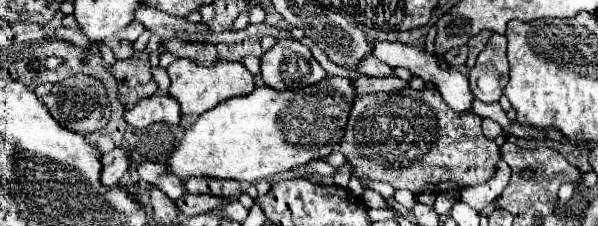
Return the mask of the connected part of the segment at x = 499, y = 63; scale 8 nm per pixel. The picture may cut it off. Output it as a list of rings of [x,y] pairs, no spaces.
[[[493,34],[487,48],[477,56],[475,68],[469,72],[469,84],[477,100],[497,102],[509,82],[509,62],[505,58],[507,38]]]

